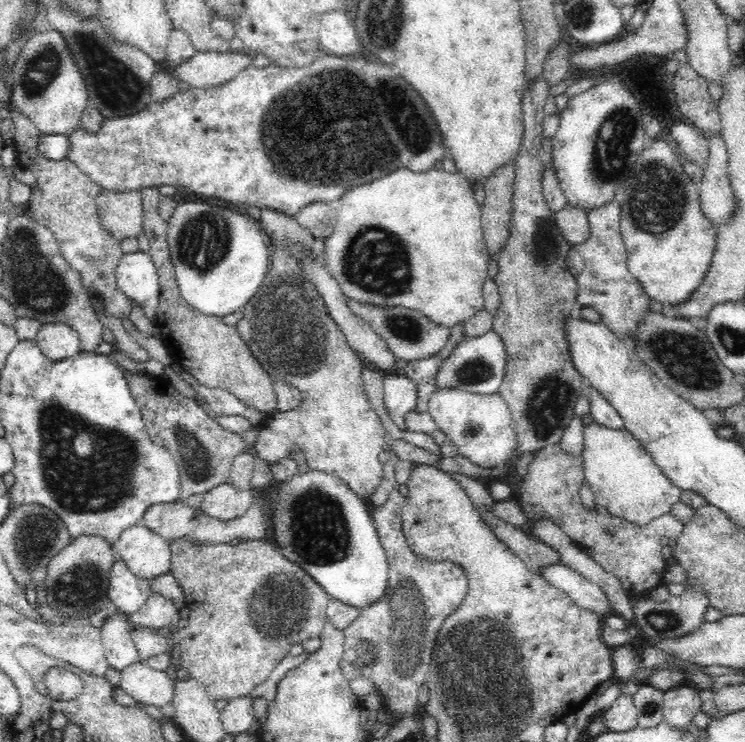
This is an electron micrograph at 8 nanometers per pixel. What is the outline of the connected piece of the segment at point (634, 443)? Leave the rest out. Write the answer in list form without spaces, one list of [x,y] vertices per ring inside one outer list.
[[[602,424],[586,426],[582,460],[584,480],[594,490],[596,504],[604,506],[610,516],[622,518],[636,526],[646,526],[664,514],[672,514],[672,506],[680,502],[682,490],[662,474],[652,456],[644,450],[642,442],[626,428],[612,430]]]

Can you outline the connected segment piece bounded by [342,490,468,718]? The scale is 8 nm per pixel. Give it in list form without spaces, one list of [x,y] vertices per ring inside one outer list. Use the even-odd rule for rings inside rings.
[[[394,490],[394,492],[390,492],[386,504],[380,504],[378,508],[370,510],[370,514],[374,518],[374,526],[380,536],[380,542],[388,556],[388,588],[386,588],[386,596],[380,602],[376,602],[376,606],[362,610],[360,618],[344,630],[346,644],[344,644],[342,660],[352,664],[352,668],[356,668],[360,672],[360,676],[368,678],[376,686],[376,690],[382,694],[386,706],[390,706],[392,710],[396,710],[398,714],[402,714],[406,718],[412,718],[416,714],[420,686],[424,686],[426,676],[432,668],[432,658],[434,658],[432,648],[436,646],[438,632],[444,626],[444,620],[450,614],[454,614],[456,608],[460,606],[460,602],[466,598],[468,578],[466,578],[464,570],[452,562],[428,562],[428,560],[418,558],[410,550],[410,546],[406,542],[406,534],[402,530],[404,502],[406,502],[406,498],[400,494],[400,490]]]

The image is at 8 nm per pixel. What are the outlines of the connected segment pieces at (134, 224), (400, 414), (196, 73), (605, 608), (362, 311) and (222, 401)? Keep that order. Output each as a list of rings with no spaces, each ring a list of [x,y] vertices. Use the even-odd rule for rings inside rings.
[[[100,192],[96,198],[100,224],[118,242],[144,232],[144,204],[140,192]]]
[[[388,372],[384,378],[384,410],[388,418],[406,430],[406,414],[414,412],[416,406],[416,384],[400,372]]]
[[[198,52],[190,60],[174,66],[172,76],[190,88],[216,88],[234,80],[242,70],[252,66],[250,52]]]
[[[554,562],[550,566],[544,566],[544,570],[540,574],[548,584],[552,584],[558,590],[562,590],[564,594],[568,594],[576,602],[576,606],[580,606],[582,610],[594,612],[596,616],[614,614],[604,590],[598,584],[584,578],[582,574],[578,574],[576,570],[568,568],[566,564]]]
[[[346,300],[346,304],[352,308],[354,314],[358,314],[360,318],[364,318],[372,330],[388,344],[388,350],[394,354],[396,360],[424,360],[424,358],[432,358],[438,352],[442,352],[448,344],[450,338],[450,328],[446,326],[436,326],[430,318],[426,318],[422,312],[418,310],[408,310],[402,306],[394,306],[394,308],[380,308],[380,306],[362,306],[354,300]]]
[[[192,382],[196,392],[204,398],[204,402],[210,406],[210,416],[212,418],[220,418],[220,416],[244,416],[248,418],[250,422],[254,422],[256,426],[262,424],[268,414],[264,412],[258,412],[258,410],[248,410],[236,396],[232,396],[230,392],[224,392],[224,390],[210,390],[206,386],[200,386],[196,382]]]

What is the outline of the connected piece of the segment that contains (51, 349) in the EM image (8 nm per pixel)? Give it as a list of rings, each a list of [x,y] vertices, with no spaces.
[[[44,324],[36,336],[36,344],[52,362],[74,358],[82,352],[80,334],[72,326],[64,324]]]

